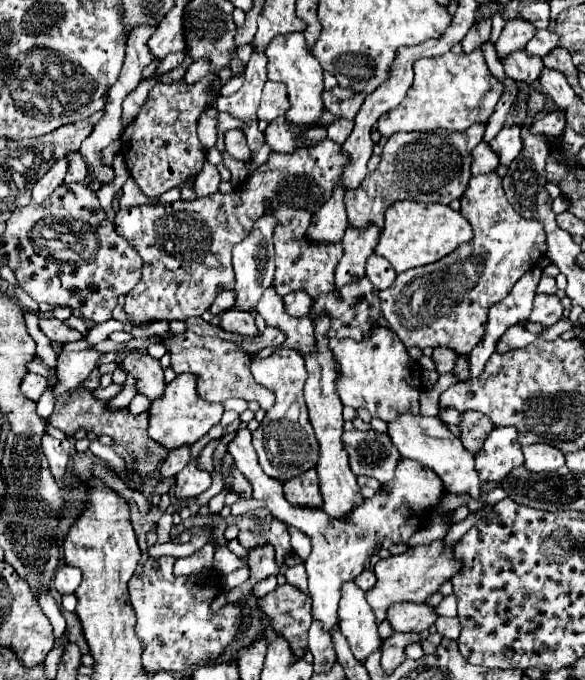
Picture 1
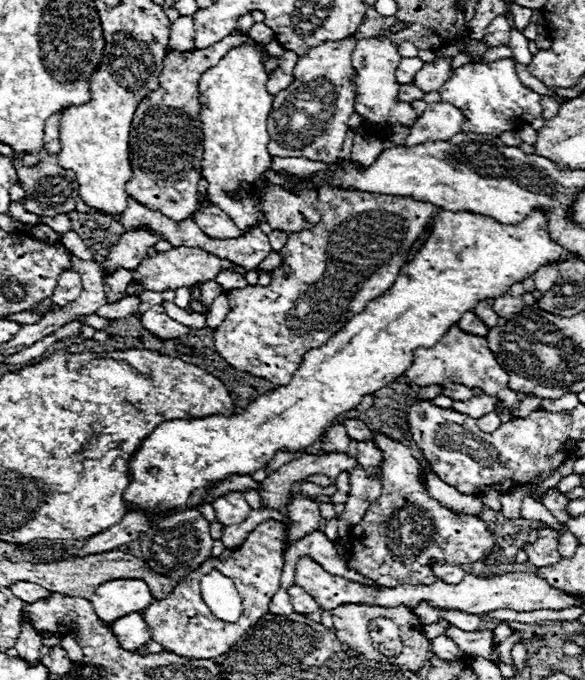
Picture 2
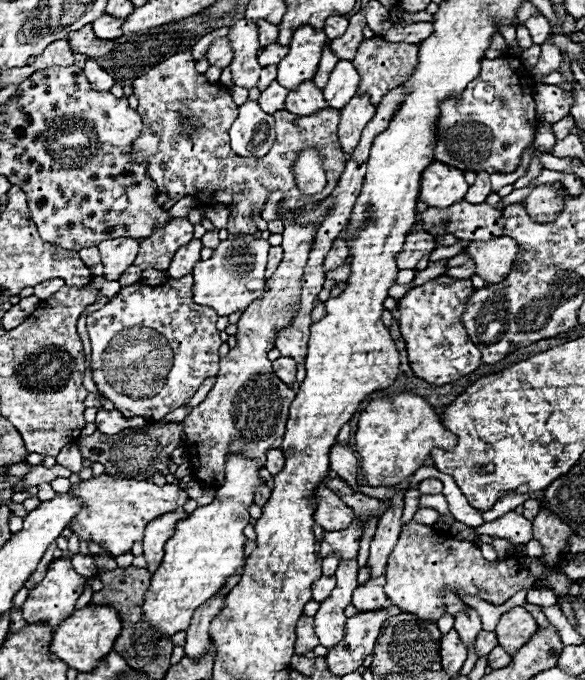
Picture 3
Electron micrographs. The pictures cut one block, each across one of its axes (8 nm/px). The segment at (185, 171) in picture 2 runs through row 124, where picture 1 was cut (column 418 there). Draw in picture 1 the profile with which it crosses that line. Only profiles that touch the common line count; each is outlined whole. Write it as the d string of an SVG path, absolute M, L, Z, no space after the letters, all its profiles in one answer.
M474 124L466 132L434 130L434 132L396 132L388 138L382 148L382 160L374 172L370 172L358 190L348 190L344 196L348 220L356 228L366 228L368 224L384 226L384 212L398 200L418 200L418 202L440 202L450 204L460 198L472 176L472 148L482 142L486 126Z

